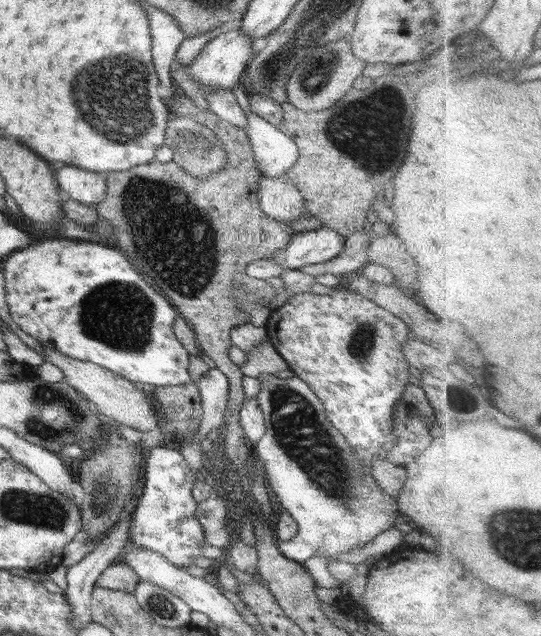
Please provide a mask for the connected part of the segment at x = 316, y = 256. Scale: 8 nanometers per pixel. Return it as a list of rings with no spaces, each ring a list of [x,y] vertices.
[[[321,227],[309,232],[297,232],[273,261],[288,270],[299,270],[305,265],[332,261],[343,250],[345,237],[331,229]]]

